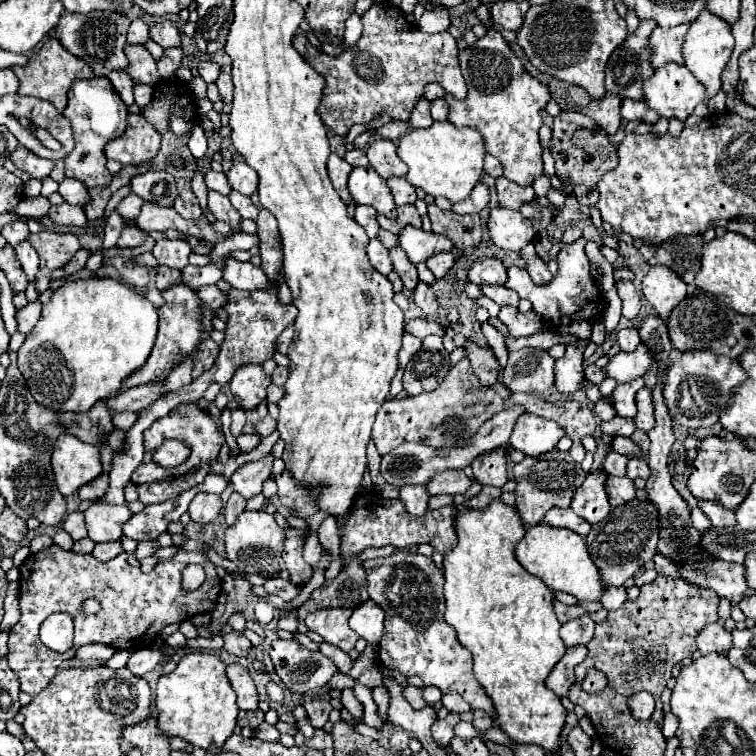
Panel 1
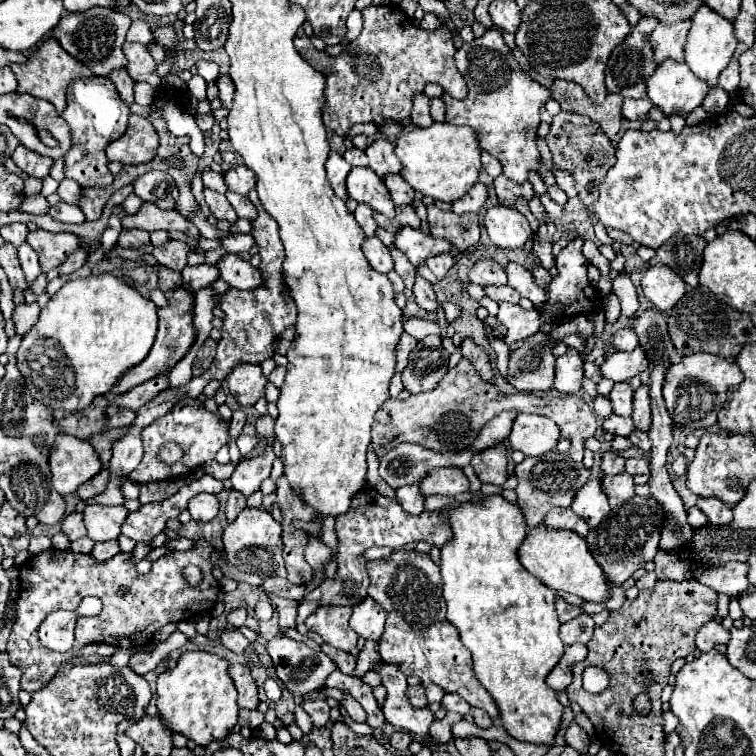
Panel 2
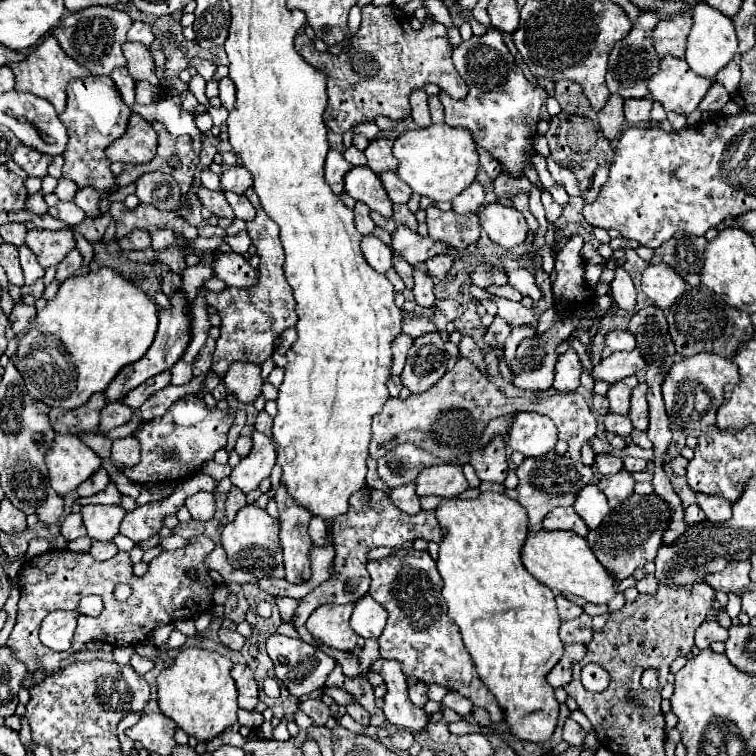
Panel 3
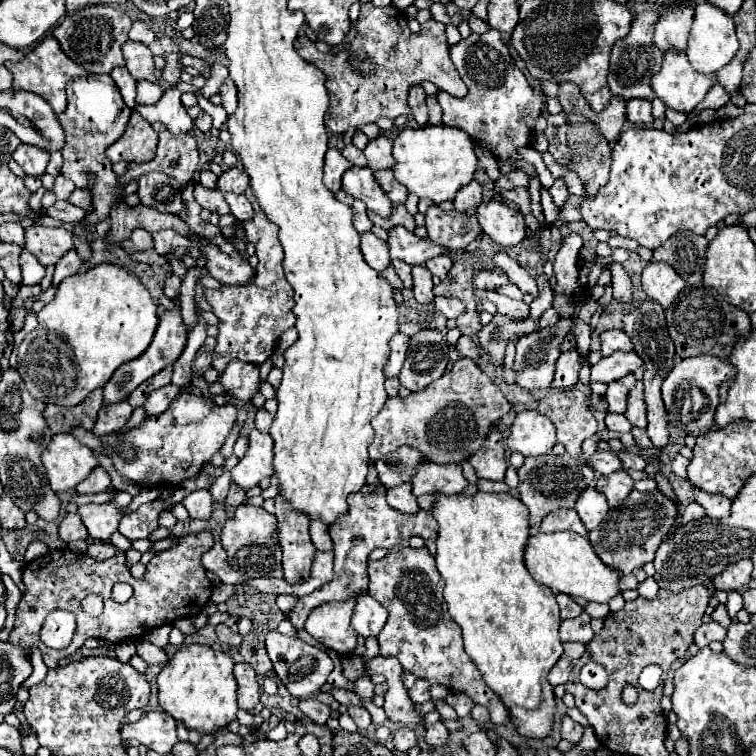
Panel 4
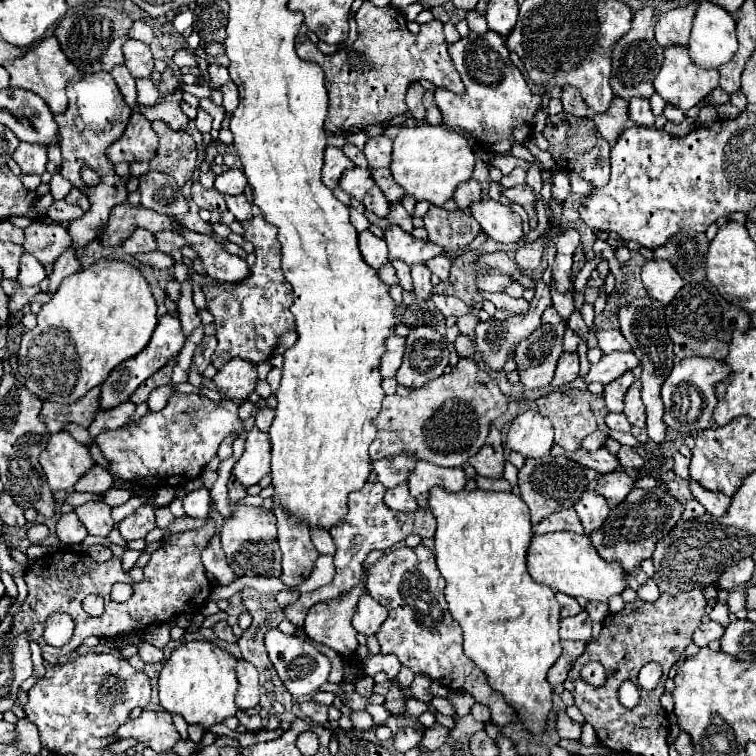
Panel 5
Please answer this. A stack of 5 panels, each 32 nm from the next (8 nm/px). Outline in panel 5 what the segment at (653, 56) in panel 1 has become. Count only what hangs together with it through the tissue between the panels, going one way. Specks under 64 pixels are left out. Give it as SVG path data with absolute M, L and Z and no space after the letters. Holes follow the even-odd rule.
M692 2L688 6L674 8L670 12L660 14L660 18L656 22L656 42L662 48L670 46L670 44L676 44L676 46L686 46L688 44L688 36L690 36L696 6L698 4Z

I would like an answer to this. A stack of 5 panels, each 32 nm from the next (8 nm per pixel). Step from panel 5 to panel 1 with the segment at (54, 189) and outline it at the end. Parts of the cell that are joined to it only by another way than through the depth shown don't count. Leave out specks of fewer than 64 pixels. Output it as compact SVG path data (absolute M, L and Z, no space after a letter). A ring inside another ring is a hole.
M64 178L64 182L60 182L60 194L64 196L64 200L68 204L76 204L76 206L86 206L90 202L90 194L88 188L72 178Z

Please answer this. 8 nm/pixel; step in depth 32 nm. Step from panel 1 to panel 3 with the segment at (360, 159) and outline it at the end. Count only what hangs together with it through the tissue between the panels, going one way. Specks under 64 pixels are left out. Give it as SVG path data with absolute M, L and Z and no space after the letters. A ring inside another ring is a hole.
M350 146L346 152L344 152L344 158L352 164L352 166L366 166L366 156L362 150L358 150L356 146Z

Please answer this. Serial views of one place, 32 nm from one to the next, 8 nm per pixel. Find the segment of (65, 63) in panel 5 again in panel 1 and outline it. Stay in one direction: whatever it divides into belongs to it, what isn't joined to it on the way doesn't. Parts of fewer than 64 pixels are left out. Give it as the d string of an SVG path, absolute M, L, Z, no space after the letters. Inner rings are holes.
M48 38L44 42L44 46L28 58L26 66L14 66L12 70L20 80L18 94L48 100L58 108L58 112L64 112L64 108L68 104L68 90L70 90L72 82L78 78L92 78L94 76L92 68L88 68L88 64L84 64L84 60L80 60L78 56L72 56L56 38Z

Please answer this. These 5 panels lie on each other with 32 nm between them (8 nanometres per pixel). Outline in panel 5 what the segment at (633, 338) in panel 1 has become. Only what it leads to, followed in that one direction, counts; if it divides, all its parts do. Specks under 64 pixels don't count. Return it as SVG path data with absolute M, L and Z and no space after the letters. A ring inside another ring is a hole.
M600 330L598 332L598 344L600 344L600 350L604 354L610 354L614 350L622 350L622 352L632 350L632 346L628 344L628 340L618 330Z

